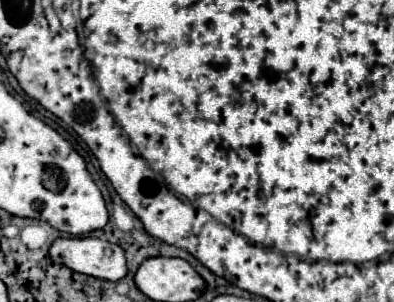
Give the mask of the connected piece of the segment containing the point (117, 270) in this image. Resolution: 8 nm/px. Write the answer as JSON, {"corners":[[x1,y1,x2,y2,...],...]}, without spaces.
{"corners":[[58,237,50,247,54,263,98,279,120,281,126,273,126,257,120,245,96,237]]}

